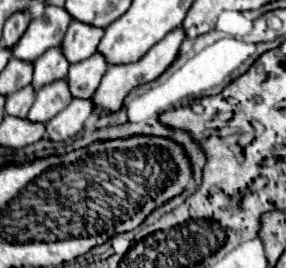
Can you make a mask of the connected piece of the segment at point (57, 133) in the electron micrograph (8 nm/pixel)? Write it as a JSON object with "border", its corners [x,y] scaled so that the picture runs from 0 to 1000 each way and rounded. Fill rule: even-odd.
{"border":[[[259,366],[217,418],[203,418],[168,463],[161,463],[161,515],[189,530],[217,530],[273,500],[329,410],[322,366]]]}

